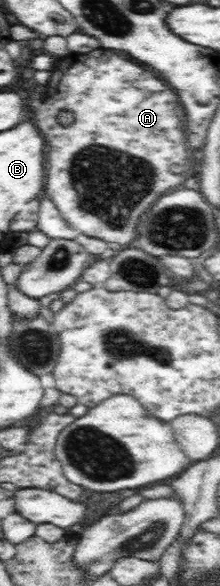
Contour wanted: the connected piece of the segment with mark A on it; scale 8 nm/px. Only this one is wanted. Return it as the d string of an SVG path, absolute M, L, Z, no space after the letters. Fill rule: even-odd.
M96 49L86 55L66 55L56 71L52 71L48 87L48 97L42 102L48 109L38 109L33 122L48 143L46 149L46 173L48 185L46 191L61 217L64 217L74 229L82 231L87 237L100 239L111 245L124 246L136 240L136 225L142 213L152 205L164 191L178 187L186 181L182 173L174 173L172 167L186 168L188 165L188 147L184 137L184 127L180 125L182 107L178 97L164 81L144 67L132 63L110 49ZM60 110L74 113L76 121L70 127L62 127L56 121Z

